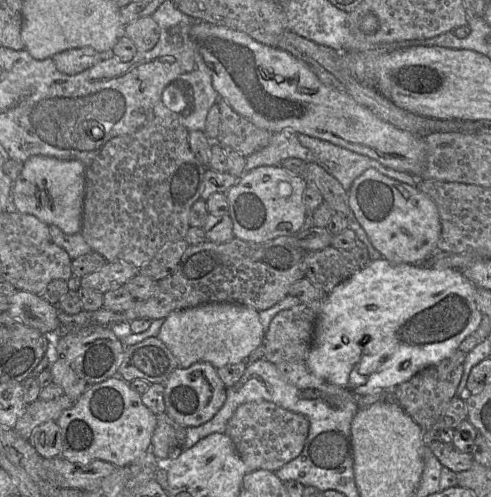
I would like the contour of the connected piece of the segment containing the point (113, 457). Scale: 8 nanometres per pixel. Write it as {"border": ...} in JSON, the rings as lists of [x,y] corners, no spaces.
{"border":[[[111,377],[84,392],[56,423],[62,436],[62,458],[81,465],[102,460],[118,468],[131,465],[146,450],[152,450],[158,418],[143,404],[141,394],[130,388],[129,382]]]}

